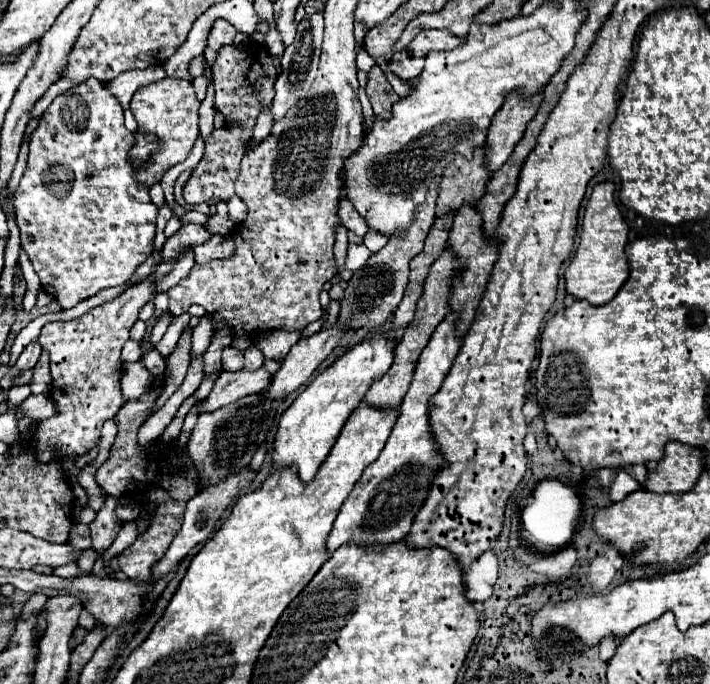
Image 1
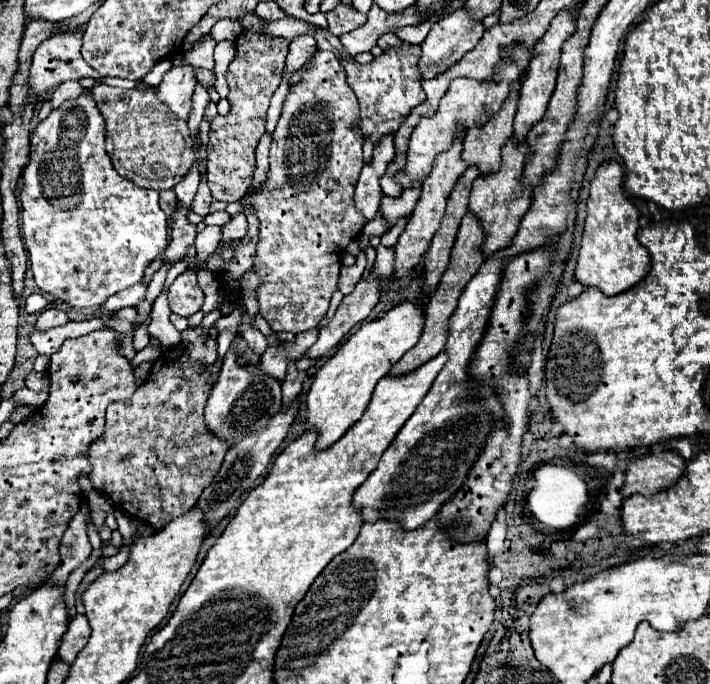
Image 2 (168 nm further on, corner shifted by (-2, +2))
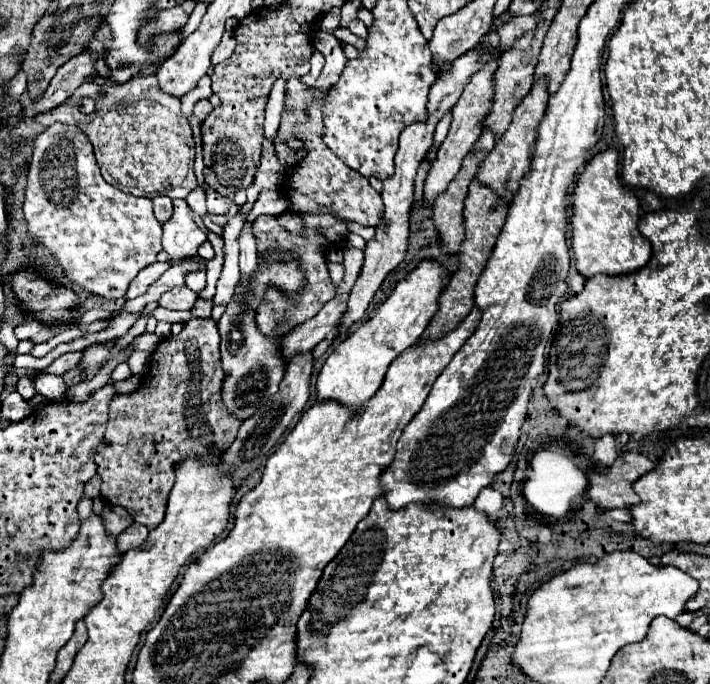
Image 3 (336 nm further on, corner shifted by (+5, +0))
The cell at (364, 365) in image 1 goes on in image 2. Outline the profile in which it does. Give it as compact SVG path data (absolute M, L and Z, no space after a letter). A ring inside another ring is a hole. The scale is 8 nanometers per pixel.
M403 301L389 309L381 319L363 323L339 349L327 359L327 363L317 371L311 391L307 395L307 427L319 429L317 447L325 449L333 445L343 433L353 427L367 403L371 401L373 389L381 377L419 341L425 325L423 305Z

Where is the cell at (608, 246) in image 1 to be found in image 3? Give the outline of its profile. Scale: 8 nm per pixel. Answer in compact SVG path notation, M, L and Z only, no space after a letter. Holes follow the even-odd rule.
M606 149L592 157L572 193L572 249L582 277L634 273L650 261L652 247L638 231L638 199L618 175L618 151Z

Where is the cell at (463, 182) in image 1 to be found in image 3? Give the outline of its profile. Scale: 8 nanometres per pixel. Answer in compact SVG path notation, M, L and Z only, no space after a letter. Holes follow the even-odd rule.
M556 3L556 5L544 5L544 21L540 21L540 25L536 27L536 31L524 33L524 37L520 37L516 41L516 45L512 45L512 49L508 49L500 57L500 65L498 65L498 69L494 73L494 99L492 99L492 109L484 117L484 123L482 123L482 129L484 131L492 131L496 141L500 141L502 133L506 131L508 123L512 121L512 113L514 113L516 105L530 93L530 87L532 87L532 69L536 65L536 57L540 53L540 45L544 41L544 35L548 31L550 21L554 19L558 7L560 7L560 3Z

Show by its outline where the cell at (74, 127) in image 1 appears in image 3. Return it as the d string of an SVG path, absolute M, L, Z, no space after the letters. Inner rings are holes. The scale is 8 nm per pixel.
M54 123L32 139L32 147L34 151L28 167L26 199L22 205L30 237L56 257L58 267L62 267L64 285L78 285L104 299L124 297L138 271L154 263L156 255L162 251L162 225L154 217L152 201L108 185L100 175L92 143L76 125Z

